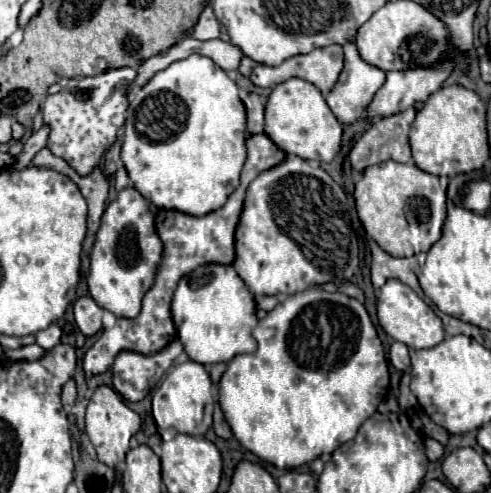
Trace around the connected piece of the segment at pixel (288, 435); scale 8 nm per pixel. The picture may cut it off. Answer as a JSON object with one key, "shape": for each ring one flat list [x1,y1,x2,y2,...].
{"shape":[[309,288,309,290,303,290,303,292,297,292,295,296,289,296,285,302,281,302,279,306,275,306,263,320,259,320,257,328,253,330,253,338,257,340,257,350,253,354,239,354,235,356,225,374,221,376,221,382,219,382,219,404,223,408,223,414,225,414,225,420,229,422,231,430,233,430,233,436,241,442,243,448,247,448,249,452,253,452,255,456,259,456,261,460,285,470,285,468,297,468,301,464,307,464,315,458,319,458,321,454,331,454,339,444,345,444,349,440,355,438,359,426,375,414,377,410,377,404,381,402,381,398,385,396,387,392,387,386,389,386,389,366,387,366,387,360,385,360,385,350,383,350,383,344,377,336,377,330,365,310,365,306,351,298,351,296,345,296,341,292,325,292,325,290,317,290,317,288]]}

